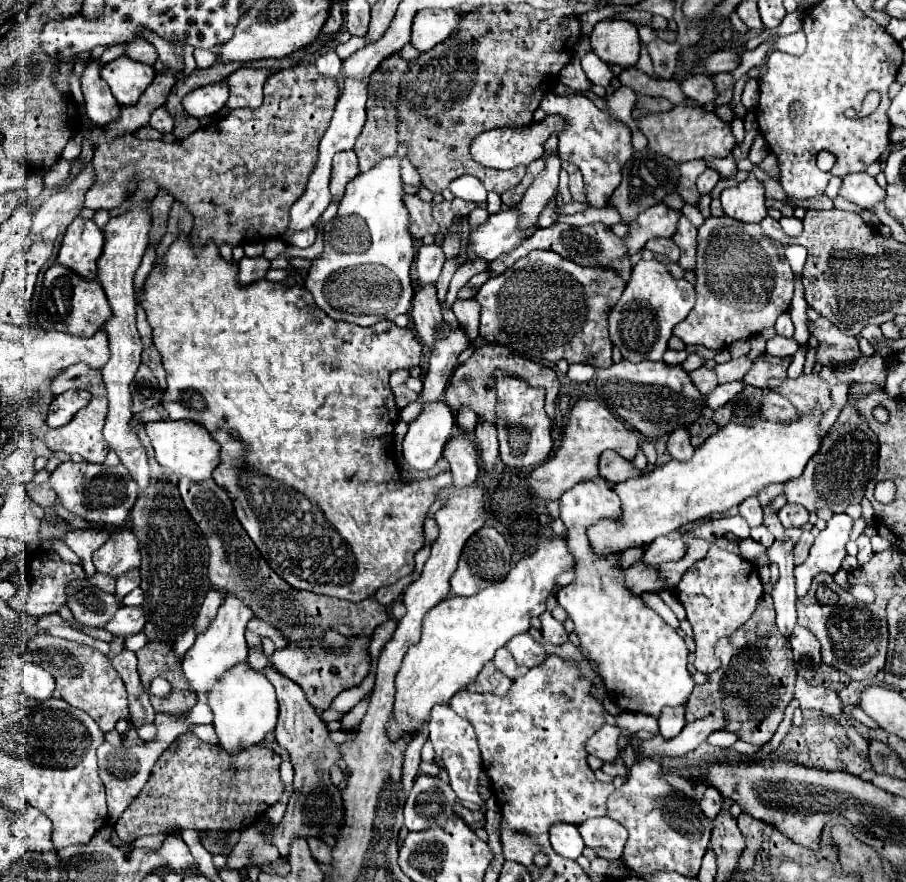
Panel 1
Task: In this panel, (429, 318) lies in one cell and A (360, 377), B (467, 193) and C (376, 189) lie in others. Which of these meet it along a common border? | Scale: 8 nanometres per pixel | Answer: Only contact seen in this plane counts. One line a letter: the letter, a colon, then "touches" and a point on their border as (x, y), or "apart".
A: touches (416, 335)
B: apart
C: touches (412, 297)

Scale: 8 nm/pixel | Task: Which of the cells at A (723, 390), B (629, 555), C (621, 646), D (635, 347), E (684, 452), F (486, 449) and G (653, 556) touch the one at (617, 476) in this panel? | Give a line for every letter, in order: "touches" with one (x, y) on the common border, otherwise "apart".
A: apart
B: apart
C: touches (606, 479)
D: apart
E: apart
F: apart
G: apart

